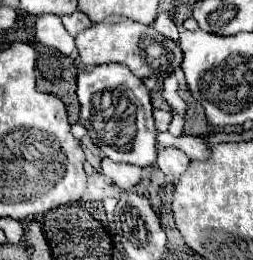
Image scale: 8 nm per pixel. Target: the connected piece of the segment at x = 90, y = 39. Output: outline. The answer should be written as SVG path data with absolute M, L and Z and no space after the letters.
M108 16L106 20L92 24L88 30L76 36L76 48L84 64L98 66L106 62L118 62L118 64L126 64L130 72L138 76L140 80L154 76L158 82L174 74L180 68L182 58L184 58L178 42L168 40L166 36L156 32L152 26L144 26L124 16Z

